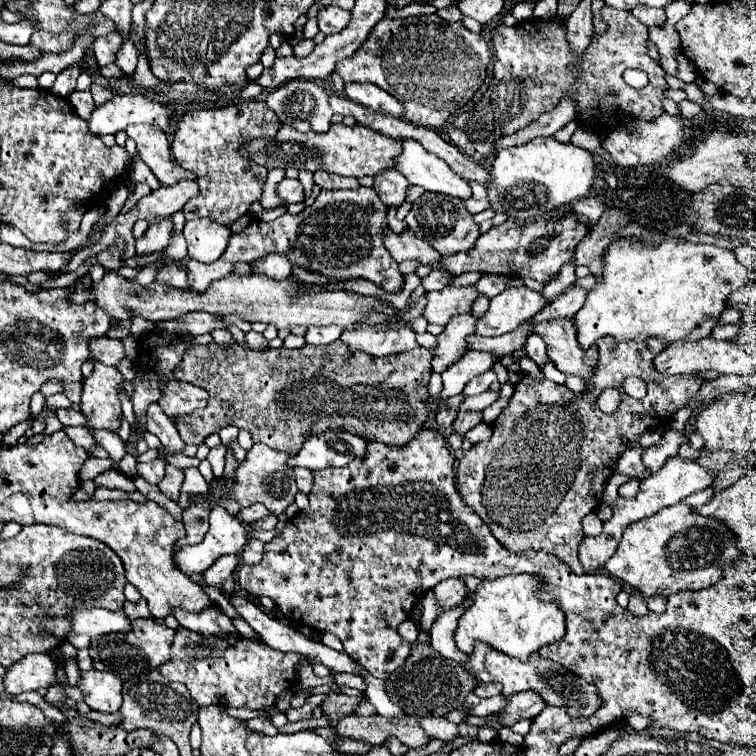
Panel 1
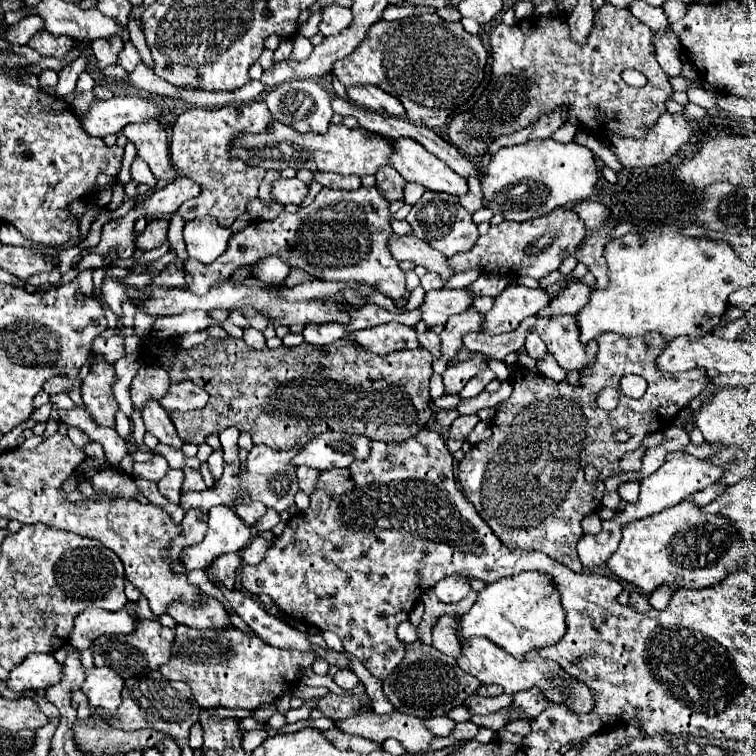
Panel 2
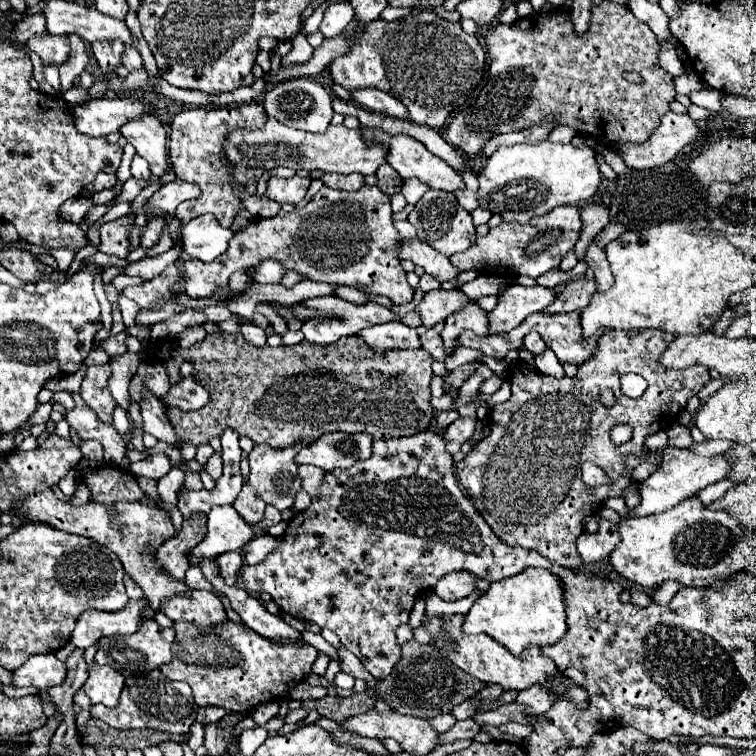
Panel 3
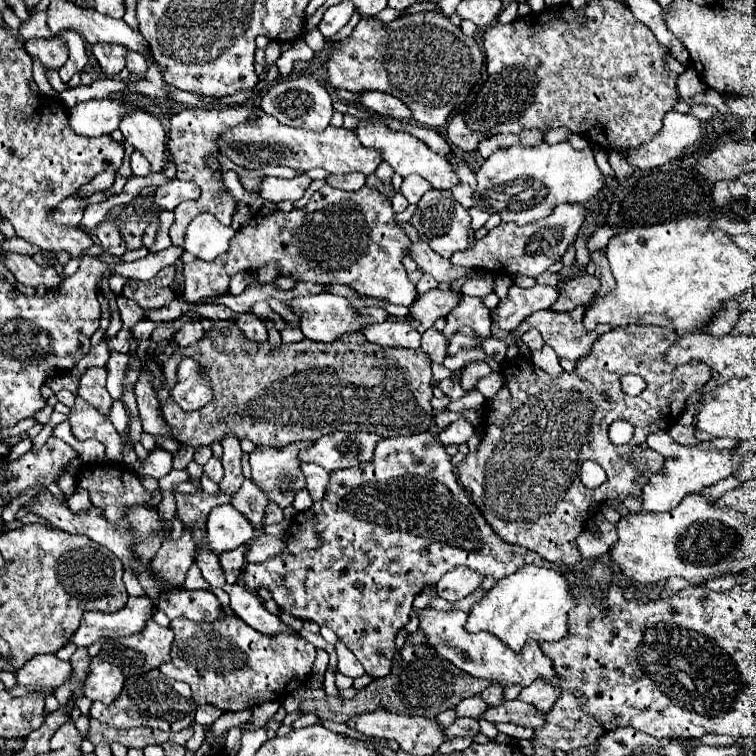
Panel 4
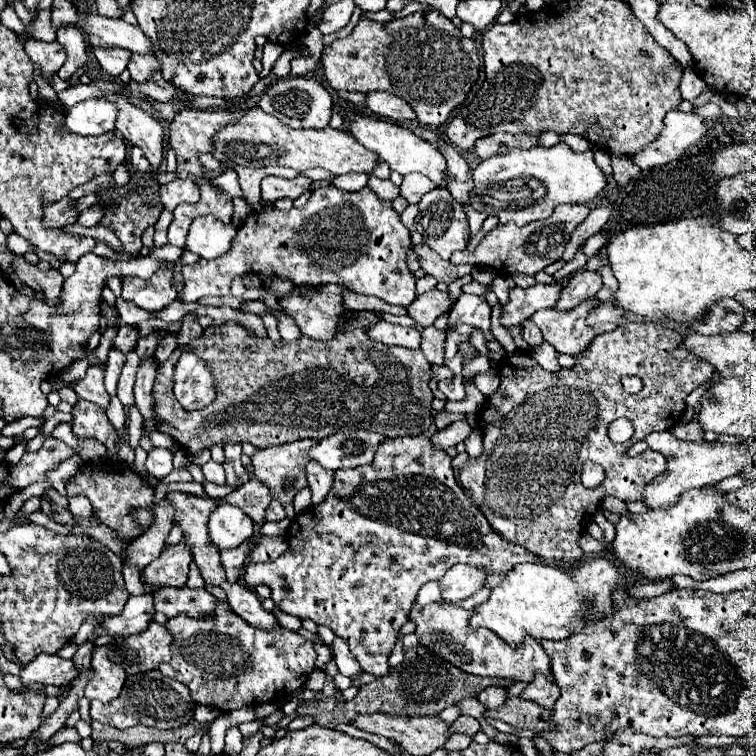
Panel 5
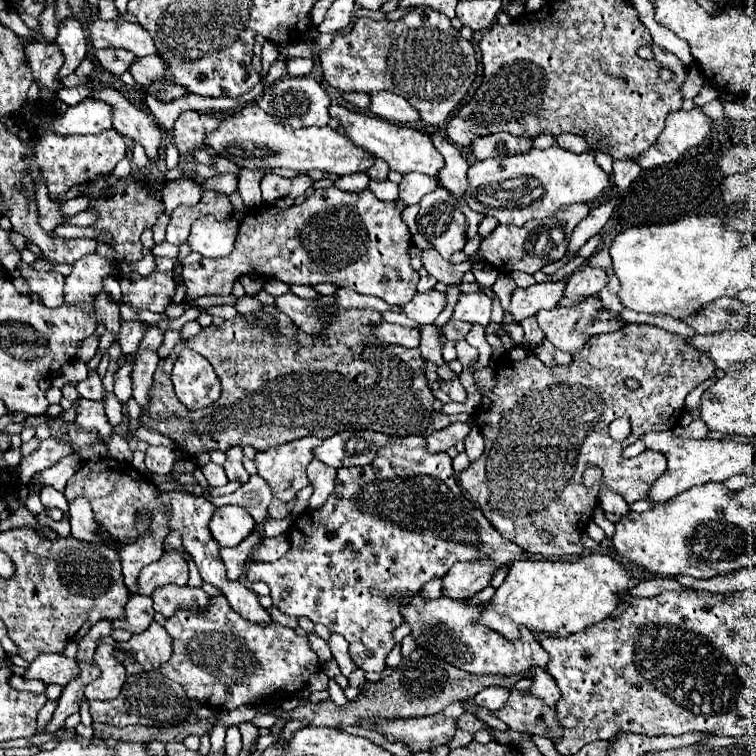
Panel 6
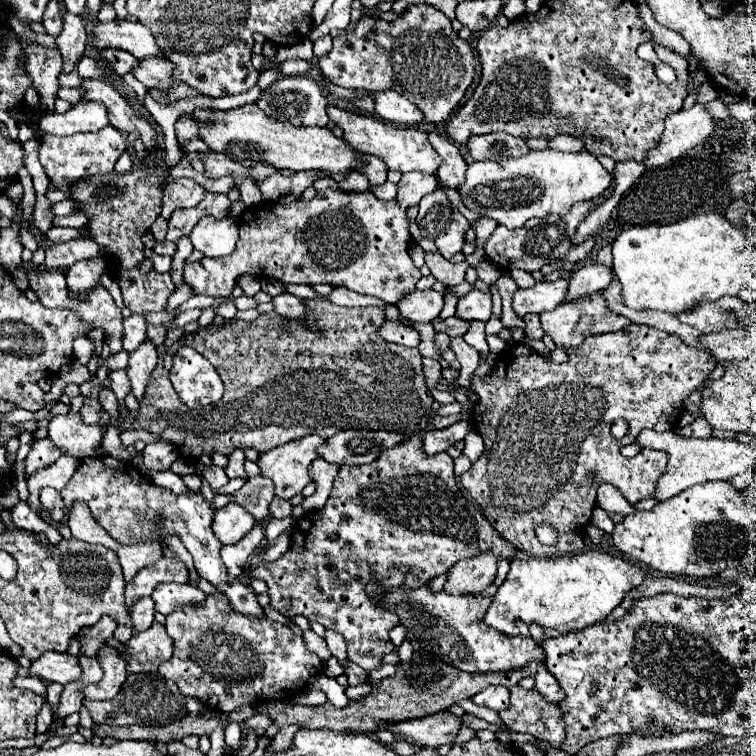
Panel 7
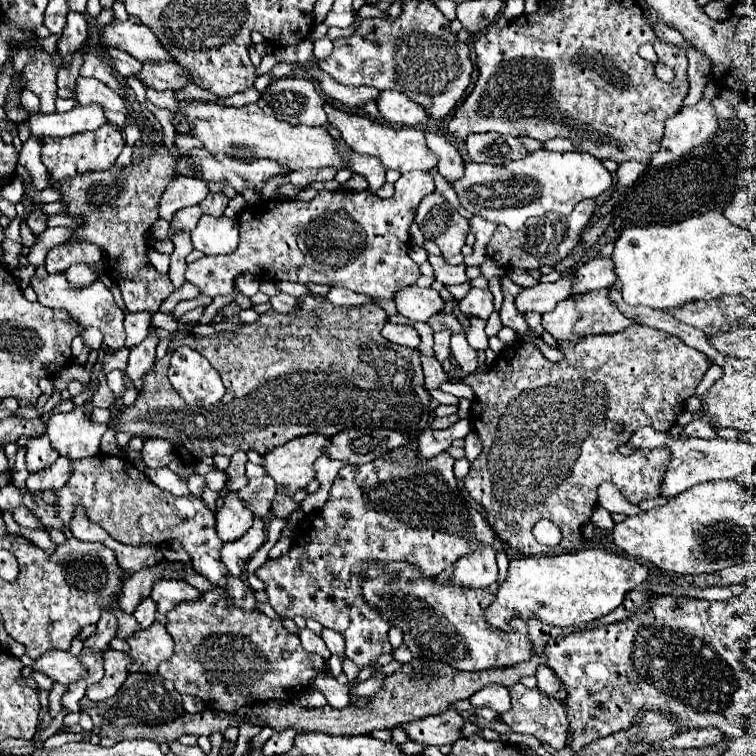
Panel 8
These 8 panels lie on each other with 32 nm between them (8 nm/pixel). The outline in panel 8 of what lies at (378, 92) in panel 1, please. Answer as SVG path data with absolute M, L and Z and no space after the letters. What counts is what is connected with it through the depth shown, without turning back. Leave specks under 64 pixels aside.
M396 90L380 92L376 98L376 106L378 106L378 112L382 114L382 118L386 118L392 124L416 126L416 124L424 124L428 120L428 114L424 112L424 108L420 108L418 104L408 100L408 96L404 96L402 92L396 92Z

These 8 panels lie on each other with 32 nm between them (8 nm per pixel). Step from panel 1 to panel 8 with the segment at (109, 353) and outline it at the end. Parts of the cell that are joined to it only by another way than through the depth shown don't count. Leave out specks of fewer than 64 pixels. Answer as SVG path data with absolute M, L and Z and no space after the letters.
M136 312L136 314L126 314L124 318L124 330L126 330L126 348L138 346L146 336L150 328L150 312Z

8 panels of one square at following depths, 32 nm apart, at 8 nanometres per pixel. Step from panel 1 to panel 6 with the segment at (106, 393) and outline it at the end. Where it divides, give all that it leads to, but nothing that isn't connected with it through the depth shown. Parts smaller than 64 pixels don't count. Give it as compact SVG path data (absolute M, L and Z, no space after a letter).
M88 370L88 378L82 380L82 382L78 382L76 384L76 390L78 390L80 398L88 398L88 400L94 400L94 402L104 404L106 390L102 386L102 378L100 378L98 370Z

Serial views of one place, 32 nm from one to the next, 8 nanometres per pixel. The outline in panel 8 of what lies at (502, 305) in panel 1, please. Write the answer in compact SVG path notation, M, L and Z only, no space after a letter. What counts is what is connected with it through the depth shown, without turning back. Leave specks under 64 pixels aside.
M564 274L560 280L552 282L552 284L542 284L538 282L532 288L524 288L518 292L514 306L520 314L528 314L528 312L550 312L556 308L556 304L560 300L568 298L568 288L572 286L572 274Z

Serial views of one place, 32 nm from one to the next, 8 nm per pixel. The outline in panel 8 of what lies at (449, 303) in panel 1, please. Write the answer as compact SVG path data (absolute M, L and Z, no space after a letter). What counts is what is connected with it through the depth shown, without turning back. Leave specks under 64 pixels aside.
M418 286L400 290L396 294L394 302L402 316L406 316L410 320L418 320L418 322L428 322L428 318L438 314L444 306L444 300L440 298L440 294L436 290L418 288Z

